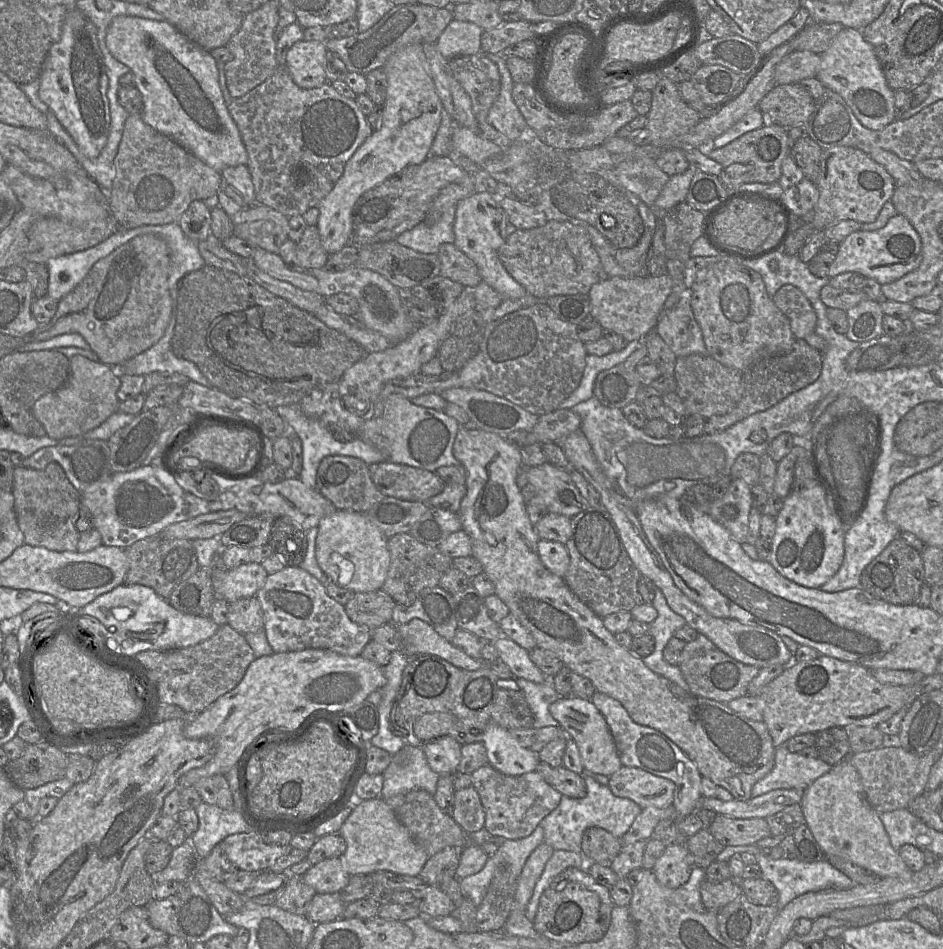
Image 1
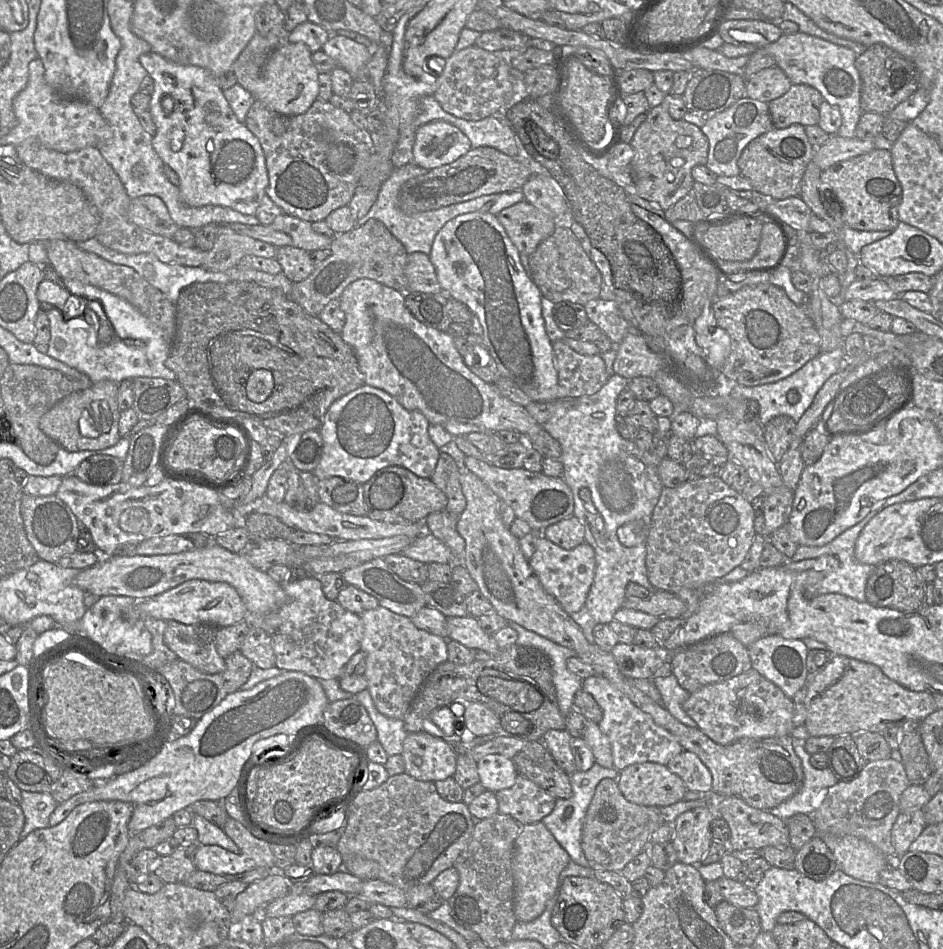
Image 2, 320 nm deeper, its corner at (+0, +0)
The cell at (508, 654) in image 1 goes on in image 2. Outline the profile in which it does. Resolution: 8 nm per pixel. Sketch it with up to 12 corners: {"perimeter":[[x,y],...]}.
{"perimeter":[[447,617],[447,640],[496,654],[477,618]]}

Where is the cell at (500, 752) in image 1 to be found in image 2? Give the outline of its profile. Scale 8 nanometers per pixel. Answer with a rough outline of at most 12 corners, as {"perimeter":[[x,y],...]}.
{"perimeter":[[482,757],[481,784],[492,792],[512,787],[518,776],[513,760]]}

